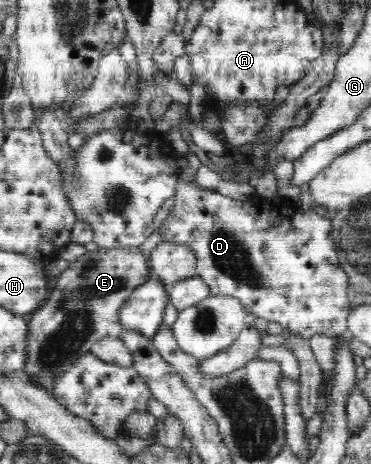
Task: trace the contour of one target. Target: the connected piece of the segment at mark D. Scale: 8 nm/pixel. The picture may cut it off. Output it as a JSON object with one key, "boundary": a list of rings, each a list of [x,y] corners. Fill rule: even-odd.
{"boundary":[[[182,178],[179,179],[175,196],[175,205],[169,213],[169,217],[163,220],[161,225],[161,240],[162,242],[175,242],[189,246],[193,252],[195,252],[196,263],[196,276],[201,277],[204,283],[209,287],[211,295],[224,295],[237,298],[243,306],[245,313],[252,313],[255,317],[263,317],[268,321],[275,321],[280,323],[288,333],[291,335],[299,335],[304,339],[311,339],[313,335],[327,335],[336,340],[342,335],[347,334],[347,316],[350,312],[349,302],[349,277],[347,273],[340,267],[338,255],[335,253],[335,241],[332,236],[332,219],[327,217],[321,217],[315,213],[313,207],[309,211],[302,211],[296,206],[294,199],[286,199],[276,195],[274,198],[266,200],[260,197],[257,193],[245,201],[237,199],[230,199],[213,188],[205,188],[197,184],[194,181],[185,181]]]}

